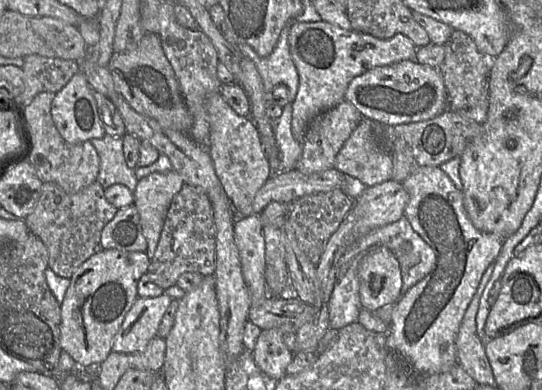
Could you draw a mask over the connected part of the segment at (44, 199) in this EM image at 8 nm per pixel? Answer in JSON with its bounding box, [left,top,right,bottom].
[24,180,118,279]

